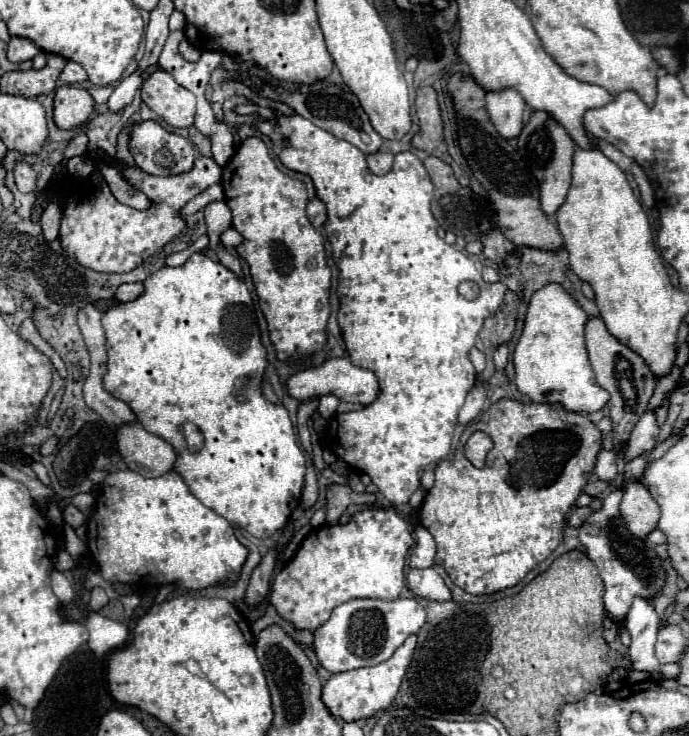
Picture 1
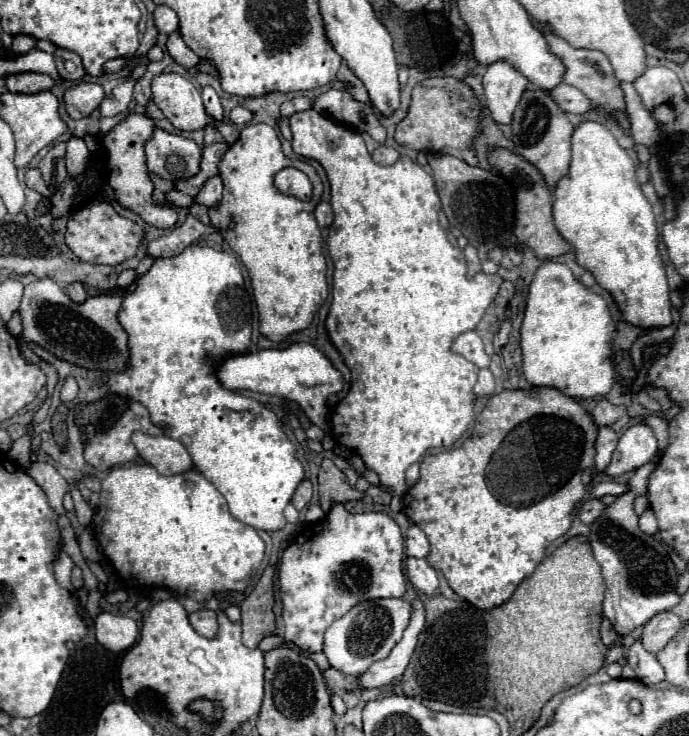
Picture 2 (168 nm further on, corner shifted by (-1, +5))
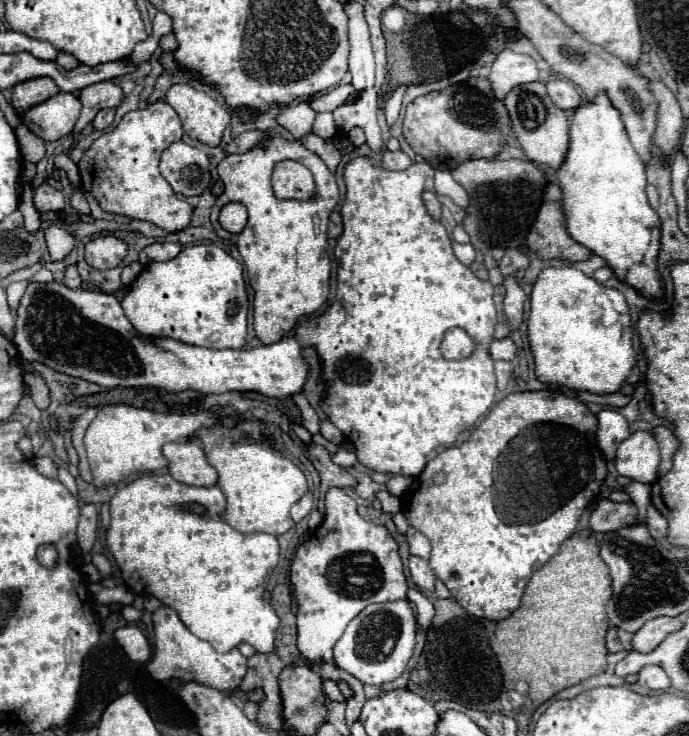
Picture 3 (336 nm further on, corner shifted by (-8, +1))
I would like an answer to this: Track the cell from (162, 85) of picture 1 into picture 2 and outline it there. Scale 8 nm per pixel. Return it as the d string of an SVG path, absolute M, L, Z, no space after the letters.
M160 73L152 79L152 99L166 119L180 131L218 125L218 121L206 113L200 89L176 73Z

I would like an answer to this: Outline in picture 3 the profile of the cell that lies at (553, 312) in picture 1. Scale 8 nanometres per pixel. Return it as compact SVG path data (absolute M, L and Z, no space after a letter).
M563 265L547 267L539 273L531 293L531 313L527 322L527 335L533 357L535 375L541 383L555 383L573 391L589 391L597 395L615 393L633 369L633 345L631 345L631 319L629 307L617 289L599 285L593 277Z

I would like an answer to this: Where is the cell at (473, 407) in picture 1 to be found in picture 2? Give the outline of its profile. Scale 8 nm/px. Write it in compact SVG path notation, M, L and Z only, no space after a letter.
M480 369L480 375L478 375L478 383L474 387L474 393L478 397L492 395L494 393L494 387L496 387L496 381L494 381L494 375L490 373L490 369Z

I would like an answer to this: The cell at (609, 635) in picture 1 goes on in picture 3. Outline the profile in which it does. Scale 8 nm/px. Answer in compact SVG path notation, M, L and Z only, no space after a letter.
M611 625L609 631L607 631L607 649L609 649L609 653L623 651L623 645L621 645L621 641L619 641L619 637L617 637L617 629L615 629L613 625Z

